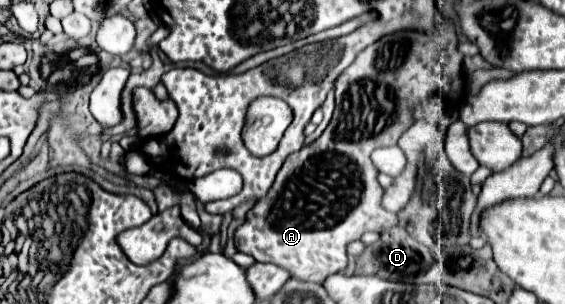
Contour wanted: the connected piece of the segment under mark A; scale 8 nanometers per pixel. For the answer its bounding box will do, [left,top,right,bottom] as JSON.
[236,20,466,284]

